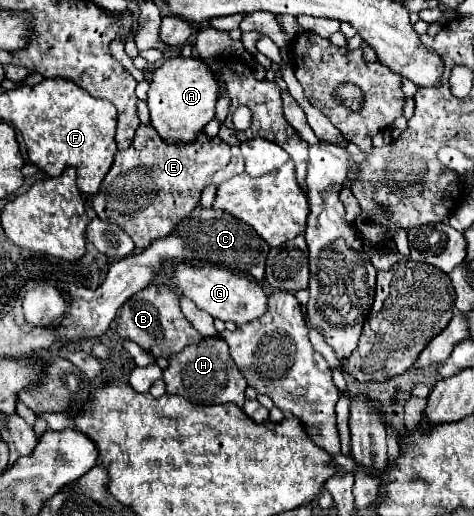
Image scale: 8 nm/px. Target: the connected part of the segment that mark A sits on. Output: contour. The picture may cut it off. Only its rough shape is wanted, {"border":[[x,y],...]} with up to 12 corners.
{"border":[[200,58],[154,70],[150,122],[190,142],[214,118],[218,80]]}

